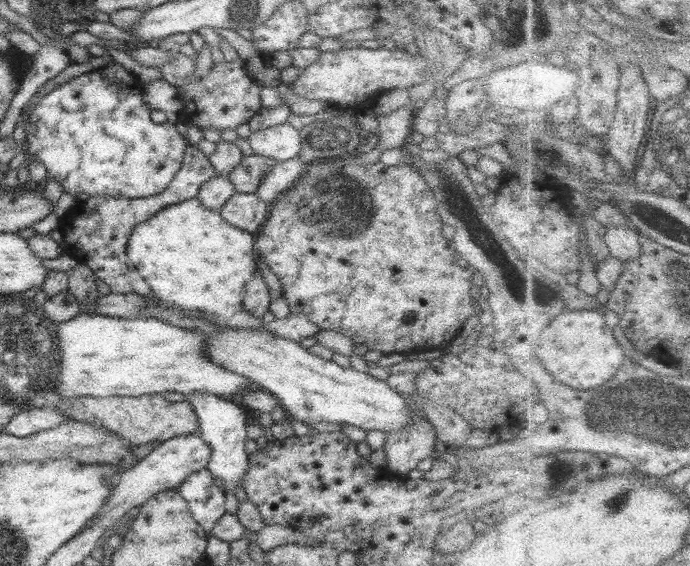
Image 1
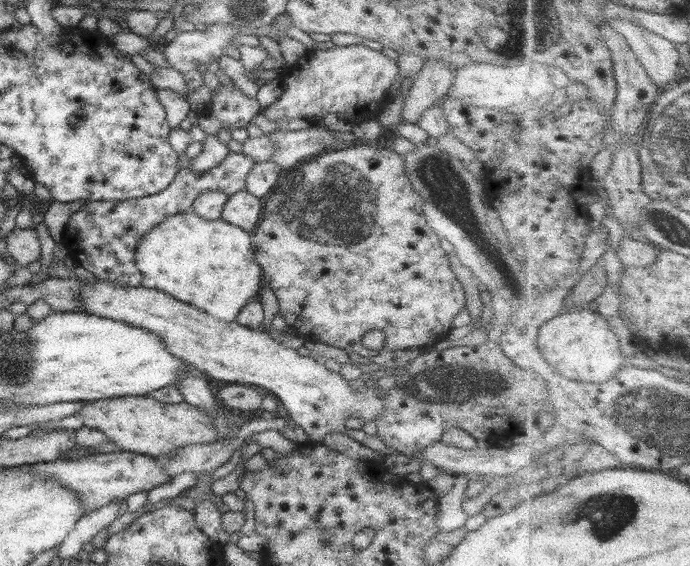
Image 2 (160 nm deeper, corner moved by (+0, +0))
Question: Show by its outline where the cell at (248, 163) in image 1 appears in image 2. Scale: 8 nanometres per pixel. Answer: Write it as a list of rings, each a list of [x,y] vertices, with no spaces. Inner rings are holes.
[[[230,152],[215,168],[205,172],[197,173],[189,168],[180,168],[166,186],[167,189],[155,195],[120,202],[106,201],[103,204],[99,201],[87,201],[69,217],[60,243],[67,249],[67,255],[95,279],[126,287],[139,287],[142,276],[136,269],[134,256],[141,237],[168,216],[188,212],[195,198],[201,193],[221,192],[229,197],[239,190],[244,190],[245,177],[253,163],[255,162],[245,154]]]

